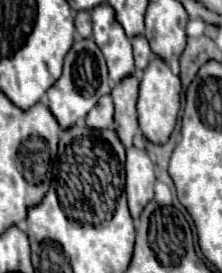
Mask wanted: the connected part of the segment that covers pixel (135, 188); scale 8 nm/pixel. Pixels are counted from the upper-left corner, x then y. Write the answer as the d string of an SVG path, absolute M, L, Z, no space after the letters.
M130 147L126 151L126 195L134 219L138 219L146 203L154 199L154 181L154 163L148 153L144 149Z

